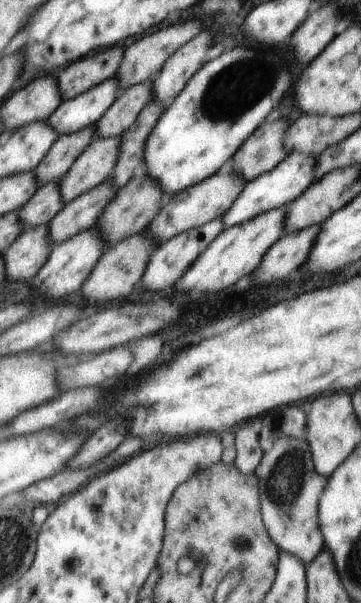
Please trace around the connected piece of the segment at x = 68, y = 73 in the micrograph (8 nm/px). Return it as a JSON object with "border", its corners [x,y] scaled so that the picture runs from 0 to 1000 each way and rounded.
{"border":[[[310,76],[255,93],[238,93],[233,100],[211,100],[211,106],[188,106],[183,113],[172,113],[158,138],[175,166],[205,163],[321,126],[343,88],[343,76],[338,80]]]}

